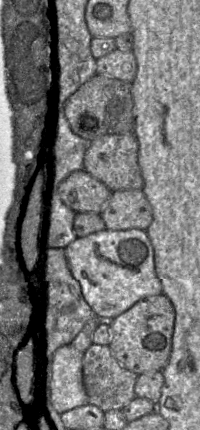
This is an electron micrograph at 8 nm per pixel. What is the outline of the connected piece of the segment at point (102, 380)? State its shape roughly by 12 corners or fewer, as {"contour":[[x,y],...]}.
{"contour":[[109,345],[83,356],[88,403],[122,410],[136,396],[138,375]]}

